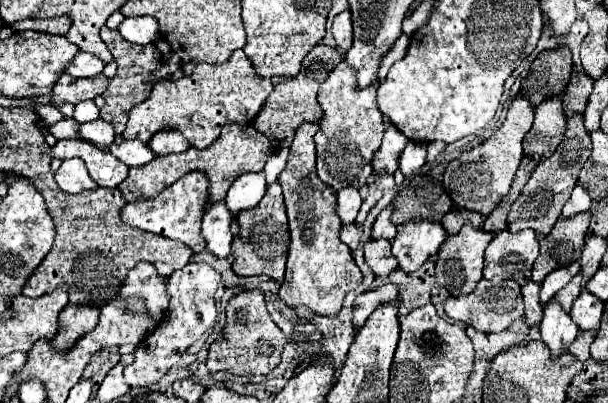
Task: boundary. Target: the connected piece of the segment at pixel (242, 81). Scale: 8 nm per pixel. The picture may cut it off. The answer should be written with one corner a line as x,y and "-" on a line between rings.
236,50
224,64
198,64
190,76
158,82
152,94
130,110
128,126
122,136
124,140
148,142
156,132
172,128
183,134
192,146
208,148
220,136
222,126
248,126
264,106
270,92
272,82
258,78
246,54

